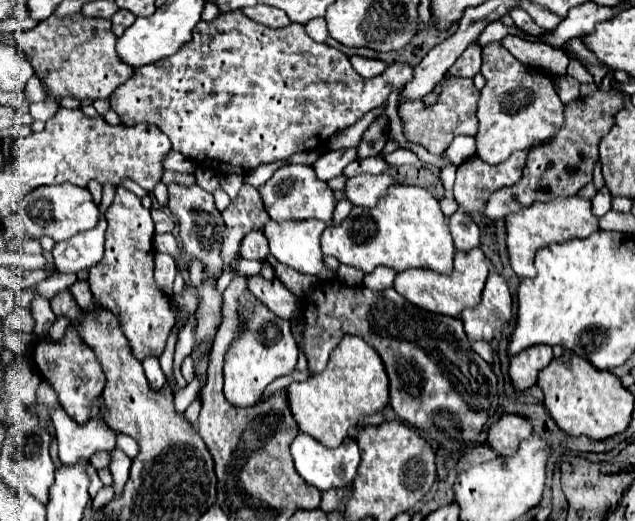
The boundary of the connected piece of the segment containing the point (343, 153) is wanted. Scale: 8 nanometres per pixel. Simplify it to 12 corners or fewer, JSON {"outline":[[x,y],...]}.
{"outline":[[354,148],[330,150],[314,162],[320,180],[342,174],[358,158]]}

